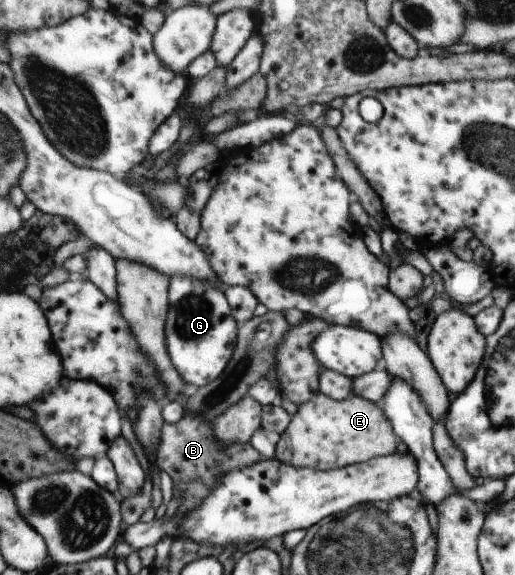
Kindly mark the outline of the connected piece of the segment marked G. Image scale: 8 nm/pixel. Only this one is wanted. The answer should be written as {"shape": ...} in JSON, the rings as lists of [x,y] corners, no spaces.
{"shape":[[[170,276],[168,282],[168,316],[164,328],[168,356],[191,390],[209,384],[223,372],[235,344],[235,319],[225,295],[209,282],[189,276]]]}

